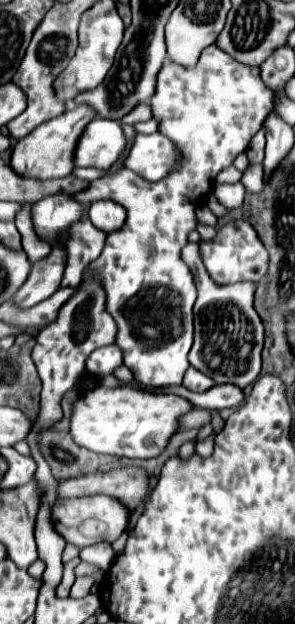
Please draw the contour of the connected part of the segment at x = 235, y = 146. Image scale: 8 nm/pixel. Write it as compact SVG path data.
M210 45L202 51L194 67L182 67L170 59L164 61L156 79L156 91L150 99L150 107L152 119L158 121L159 132L174 141L176 149L180 151L180 165L156 183L140 179L128 169L120 169L110 177L94 181L86 191L78 193L76 199L110 199L118 201L128 211L128 219L122 229L108 235L102 255L84 269L82 279L86 281L96 277L100 281L106 293L106 311L118 325L116 345L120 345L124 365L132 371L134 379L158 379L156 385L164 387L180 385L186 369L190 367L188 353L192 347L192 307L196 301L196 285L188 265L180 257L180 251L188 243L190 231L194 231L198 225L196 207L210 193L216 175L230 167L232 161L248 149L250 139L258 133L274 107L274 93L262 81L260 67L248 67L232 59L220 47Z

